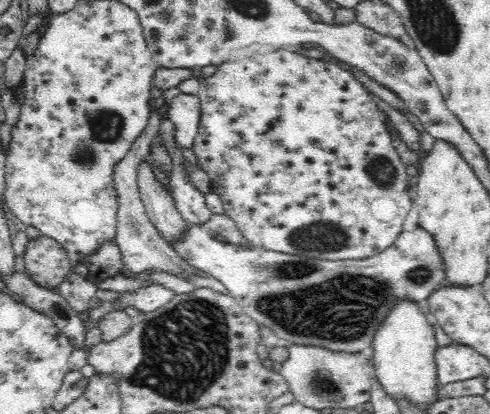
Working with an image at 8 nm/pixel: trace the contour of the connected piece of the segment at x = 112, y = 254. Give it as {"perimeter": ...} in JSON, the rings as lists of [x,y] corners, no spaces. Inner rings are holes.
{"perimeter":[[[107,241],[95,253],[83,259],[89,271],[87,280],[97,281],[122,274],[122,261],[119,248],[114,241]]]}

